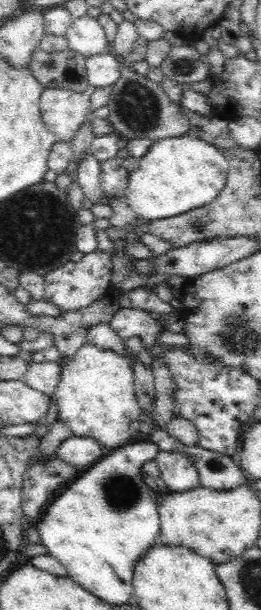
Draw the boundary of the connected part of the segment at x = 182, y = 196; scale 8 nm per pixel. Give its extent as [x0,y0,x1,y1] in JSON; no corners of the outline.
[123,133,229,221]

